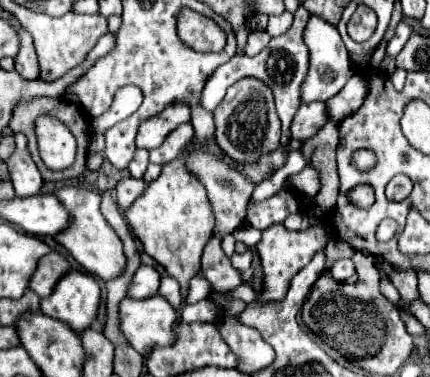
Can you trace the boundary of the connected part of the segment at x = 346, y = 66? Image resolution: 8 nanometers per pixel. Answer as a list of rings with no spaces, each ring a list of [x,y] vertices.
[[[310,16],[308,26],[304,28],[304,44],[306,44],[308,54],[310,54],[310,66],[308,66],[306,80],[300,86],[300,102],[302,104],[326,102],[328,98],[336,96],[342,90],[342,86],[348,82],[348,78],[354,74],[350,60],[348,60],[346,46],[340,40],[336,26],[320,20],[318,16]]]

